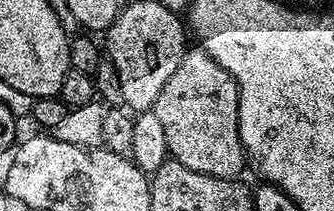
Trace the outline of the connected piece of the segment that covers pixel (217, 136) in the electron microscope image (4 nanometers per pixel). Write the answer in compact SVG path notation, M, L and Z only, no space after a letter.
M198 45L188 46L181 57L181 65L173 72L173 77L165 81L165 89L157 93L154 111L161 126L165 129L165 145L168 156L176 159L185 169L193 169L197 173L205 173L209 177L222 179L239 179L244 167L248 166L247 155L241 145L239 132L239 90L237 81L217 63L209 53Z

